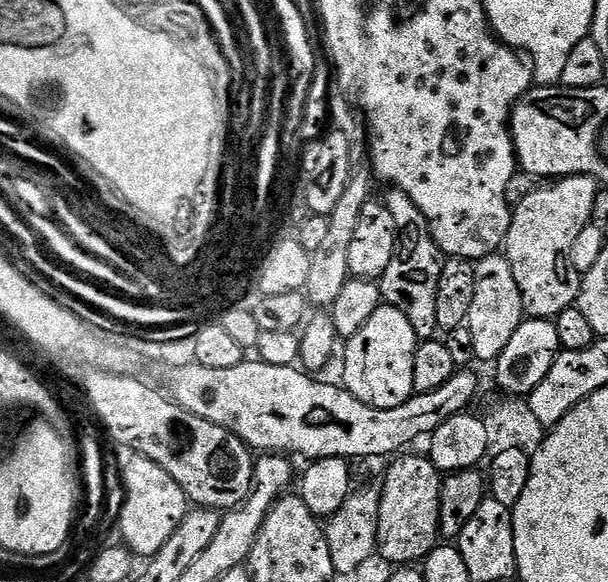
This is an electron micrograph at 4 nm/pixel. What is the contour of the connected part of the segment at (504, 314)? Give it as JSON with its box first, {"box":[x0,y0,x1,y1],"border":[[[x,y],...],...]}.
{"box":[467,253,526,364],"border":[[[502,253],[487,255],[476,263],[474,273],[474,302],[470,309],[467,327],[474,337],[474,353],[482,364],[495,364],[496,358],[506,349],[510,337],[514,337],[514,329],[524,322],[526,312],[522,293],[518,293],[518,281],[514,281],[514,269],[510,269],[510,261]]]}

